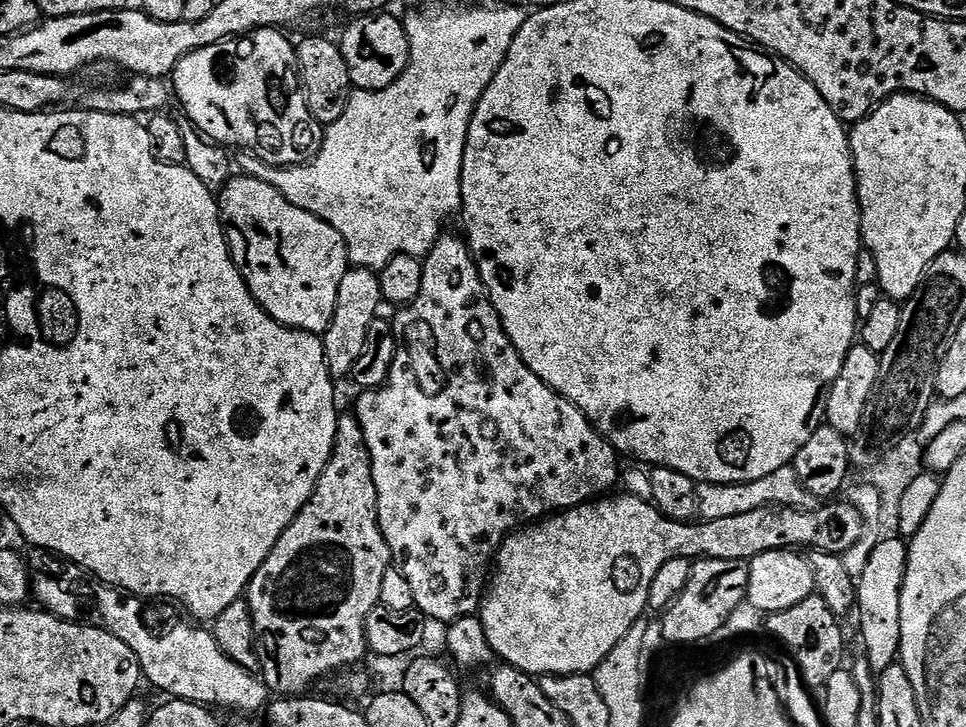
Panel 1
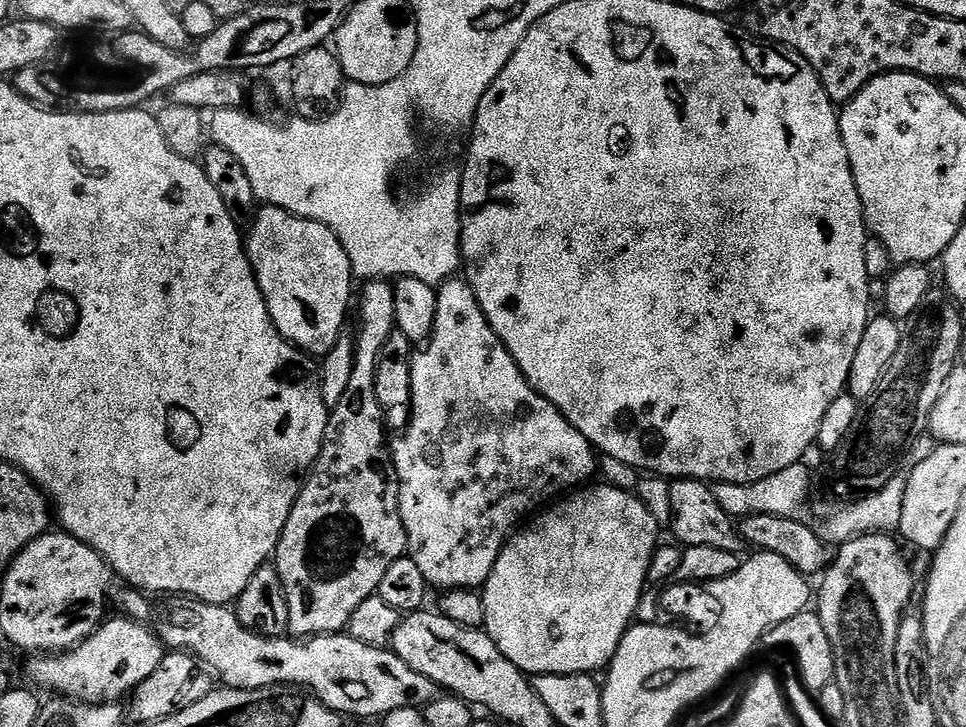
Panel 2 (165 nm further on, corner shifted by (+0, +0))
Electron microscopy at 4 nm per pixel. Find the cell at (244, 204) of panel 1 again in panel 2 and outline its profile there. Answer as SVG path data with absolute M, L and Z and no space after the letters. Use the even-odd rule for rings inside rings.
M264 206L247 229L246 251L276 329L309 357L330 354L345 331L348 303L354 300L352 267L342 242L318 222Z

